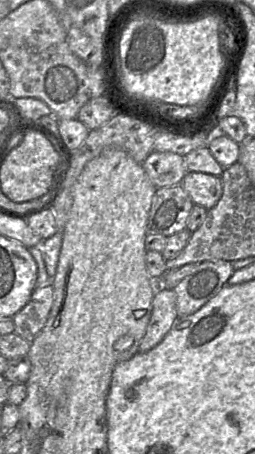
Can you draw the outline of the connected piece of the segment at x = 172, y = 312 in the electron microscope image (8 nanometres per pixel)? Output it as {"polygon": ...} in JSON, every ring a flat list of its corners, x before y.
{"polygon":[[158,287,152,301,152,313,139,352,145,353,156,347,179,318,174,289]]}

